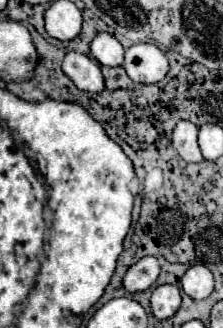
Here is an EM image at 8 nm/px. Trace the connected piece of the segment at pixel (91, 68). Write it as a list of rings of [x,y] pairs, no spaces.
[[[67,52],[63,58],[63,72],[71,78],[71,82],[85,92],[101,92],[103,90],[103,74],[99,66],[85,54]]]

